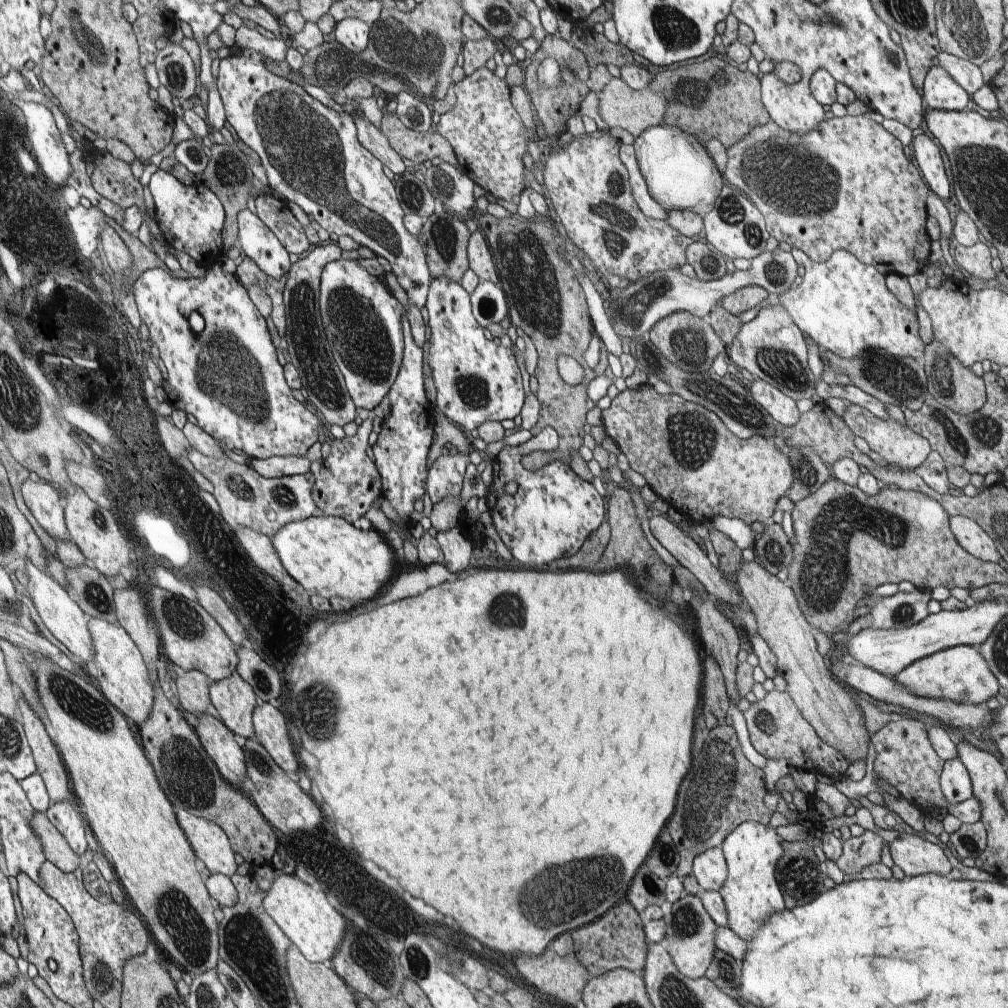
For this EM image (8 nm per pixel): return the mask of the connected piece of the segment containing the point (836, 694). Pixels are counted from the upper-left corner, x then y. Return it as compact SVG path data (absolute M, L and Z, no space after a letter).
M742 560L733 581L755 615L758 633L775 654L778 673L787 680L786 690L802 716L827 745L842 751L851 763L865 761L870 736L864 715L859 710L859 704L844 688L838 686L827 657L818 652L814 628L804 616L790 582L780 581L756 560Z

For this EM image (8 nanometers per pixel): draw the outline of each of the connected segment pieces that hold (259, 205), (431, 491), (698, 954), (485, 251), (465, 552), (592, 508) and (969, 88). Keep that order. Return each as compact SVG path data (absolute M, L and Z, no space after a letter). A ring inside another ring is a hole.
M260 194L255 198L255 205L260 220L272 230L290 254L303 256L312 248L304 227L292 215L286 202L270 194Z
M457 453L455 456L450 454L438 457L430 468L426 481L426 492L433 504L440 502L448 495L461 500L460 492L463 489L462 482L464 482L468 462L470 462L469 454Z
M685 894L666 907L663 919L665 922L664 944L673 955L673 961L678 970L691 979L704 977L718 949L716 945L718 926L706 910L702 899L696 895Z
M475 226L468 246L469 268L479 276L479 280L487 280L494 284L500 284L499 276L494 264L492 253L484 233Z
M454 527L437 534L438 544L444 555L444 564L448 570L458 575L464 574L464 570L470 571L470 558L474 545L462 533L462 527Z
M544 427L538 430L532 438L527 442L515 446L505 446L493 462L495 476L493 483L488 488L489 495L492 497L492 505L490 514L493 520L493 527L510 550L510 554L528 568L536 568L536 570L544 570L544 566L548 566L552 560L559 558L571 557L582 548L582 544L589 534L592 534L603 520L609 517L609 502L608 497L603 497L598 493L598 486L592 481L586 481L581 476L576 475L570 465L556 459L546 463L543 467L536 471L530 471L522 465L522 458L534 449L549 449L558 447L558 434L552 427ZM514 480L518 484L518 489L515 494L501 493L502 486Z
M942 51L938 56L938 66L946 72L969 94L972 96L986 86L980 67L949 53Z

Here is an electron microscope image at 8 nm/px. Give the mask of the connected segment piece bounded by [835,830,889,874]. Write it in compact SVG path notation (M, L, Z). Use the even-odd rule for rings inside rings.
M865 830L859 837L850 837L842 842L843 854L835 862L844 874L862 872L869 864L878 864L882 847L887 842L878 834Z

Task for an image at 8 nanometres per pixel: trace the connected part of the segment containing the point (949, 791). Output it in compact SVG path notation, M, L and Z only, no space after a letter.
M954 757L945 761L941 772L940 784L942 794L949 802L947 810L948 808L954 807L973 796L973 784L969 772L967 771L967 768L964 766L964 763L961 761L960 757Z

